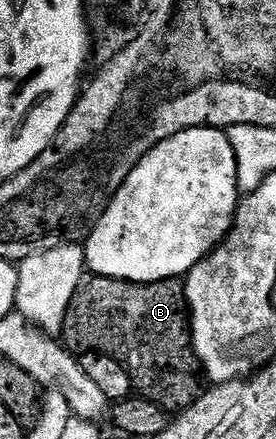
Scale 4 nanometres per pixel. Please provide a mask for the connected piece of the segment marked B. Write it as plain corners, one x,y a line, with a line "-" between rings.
84,276
79,290
71,300
61,341
76,355
104,353
117,358
121,367
129,371
132,390
138,396
149,399
168,411
188,409
205,392
205,377
201,372
199,356
191,342
189,308
182,280
137,282
112,277

